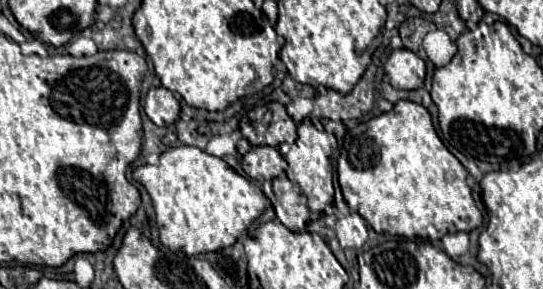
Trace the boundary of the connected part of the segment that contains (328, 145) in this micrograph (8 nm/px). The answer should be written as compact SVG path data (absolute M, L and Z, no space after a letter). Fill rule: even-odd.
M305 119L298 125L297 134L298 138L294 148L292 148L292 152L287 153L285 156L288 164L286 175L289 180L302 188L302 192L308 198L308 208L312 212L322 212L334 200L331 155L333 152L332 146L338 146L338 141L333 134L325 130L320 131L316 129L308 119ZM290 158L294 158L294 160L290 160Z

